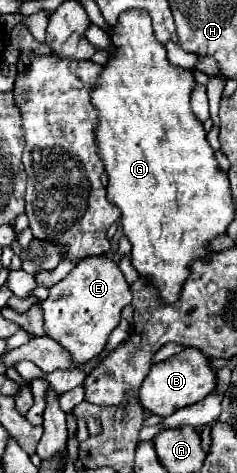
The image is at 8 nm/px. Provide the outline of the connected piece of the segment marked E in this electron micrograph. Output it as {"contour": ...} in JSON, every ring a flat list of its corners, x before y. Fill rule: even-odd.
{"contour":[[102,254,82,258,64,280,50,288,50,296,40,306,44,310,46,334,62,344,76,364,82,364,104,350,110,332,120,322,122,308,130,302,132,292,124,274,112,258]]}

